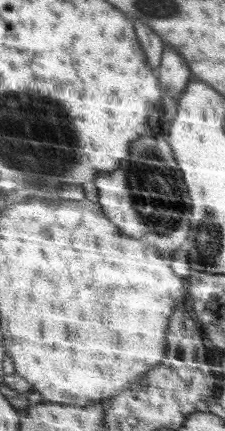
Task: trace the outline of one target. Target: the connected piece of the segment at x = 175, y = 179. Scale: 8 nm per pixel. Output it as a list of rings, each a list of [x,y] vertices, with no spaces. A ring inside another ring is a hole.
[[[162,133],[159,137],[143,136],[131,144],[131,158],[123,161],[117,172],[107,173],[97,179],[101,190],[101,204],[109,218],[133,238],[143,238],[151,232],[157,232],[161,238],[163,252],[175,242],[179,250],[193,230],[193,196],[189,194],[189,184],[185,180],[185,171],[177,161],[169,136]]]

